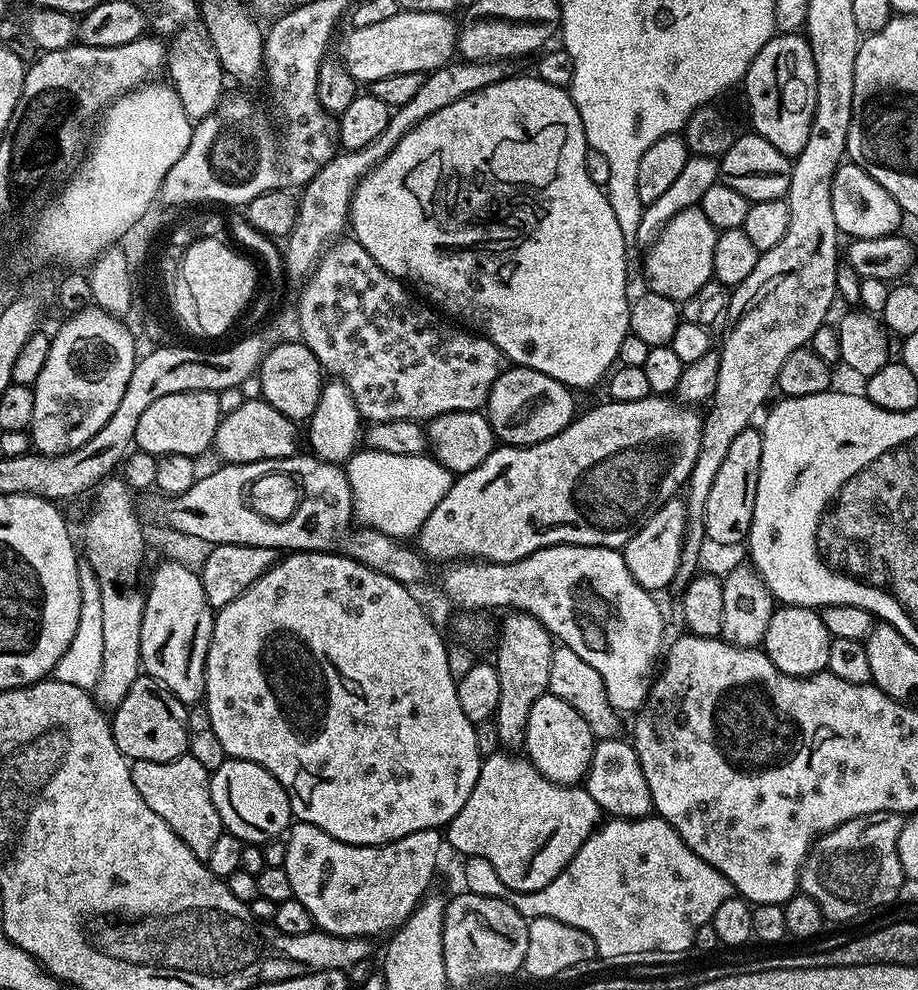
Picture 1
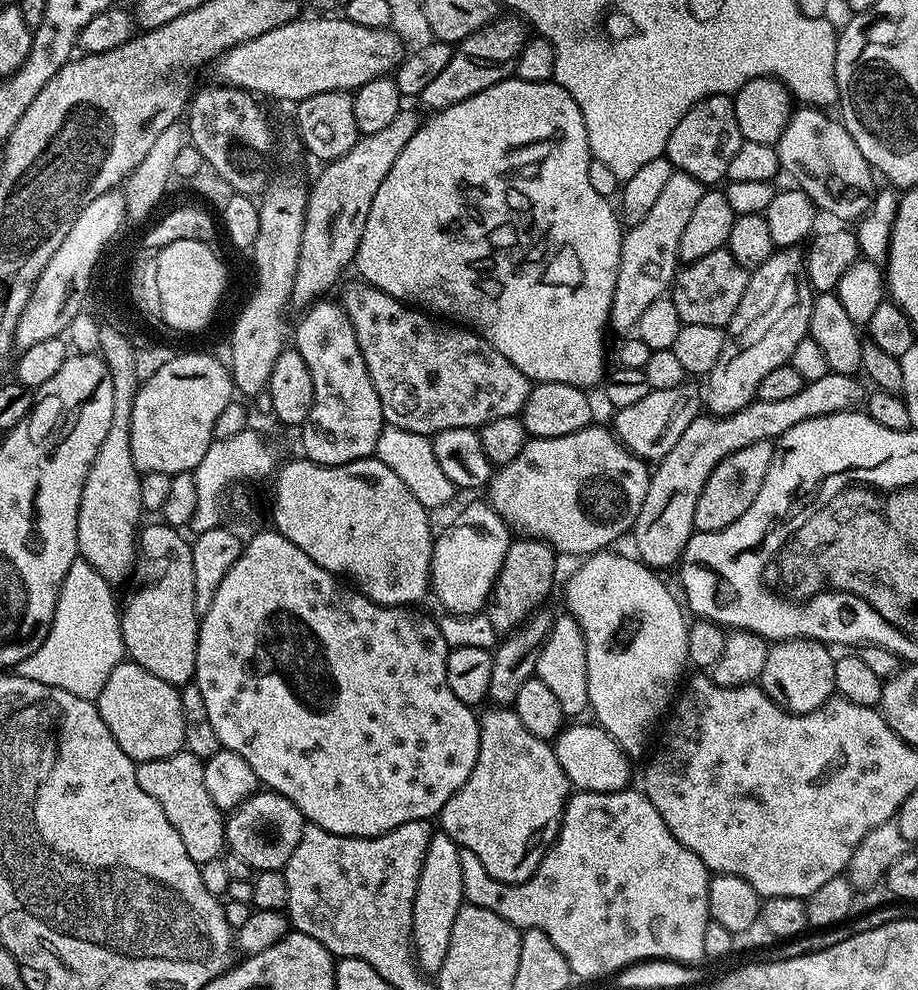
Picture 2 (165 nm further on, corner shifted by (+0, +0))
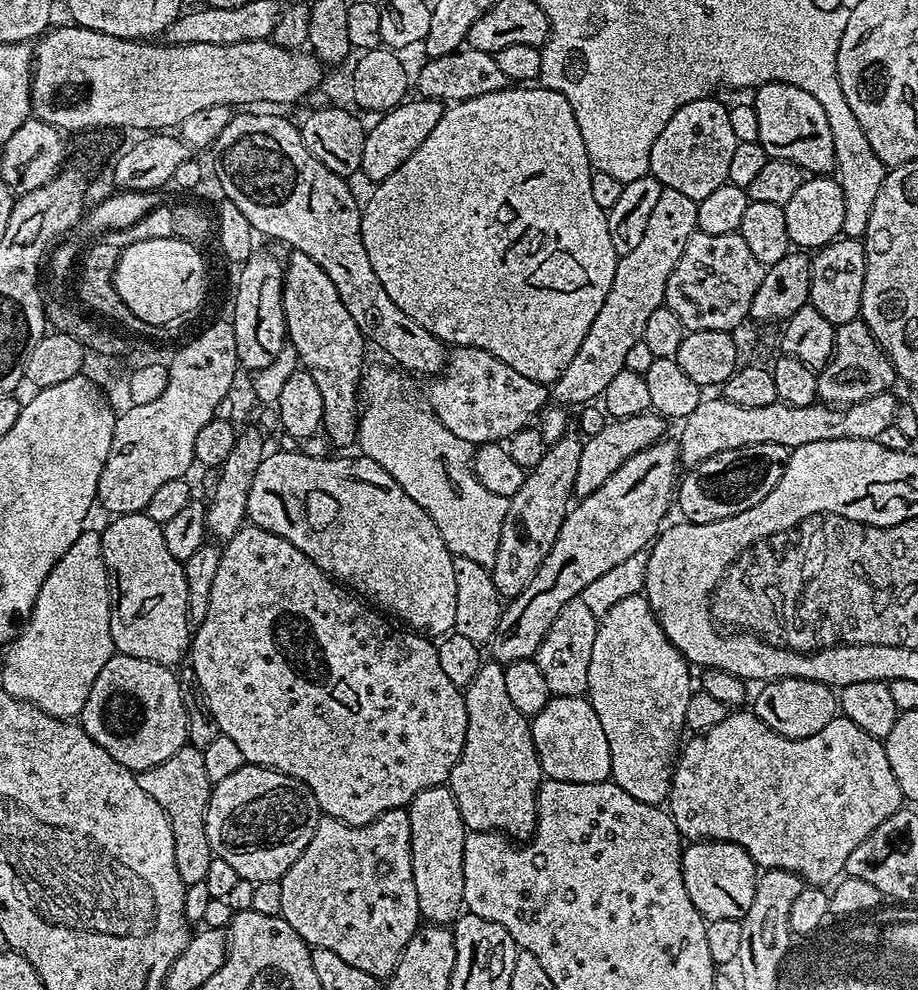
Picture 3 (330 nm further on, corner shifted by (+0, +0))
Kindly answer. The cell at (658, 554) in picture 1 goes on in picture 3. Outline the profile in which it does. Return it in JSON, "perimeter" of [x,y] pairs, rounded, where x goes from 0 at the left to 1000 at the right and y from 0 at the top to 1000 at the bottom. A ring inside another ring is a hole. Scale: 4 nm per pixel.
{"perimeter":[[[975,395],[962,396],[934,408],[907,410],[890,406],[882,410],[861,410],[849,406],[839,410],[800,410],[800,406],[781,402],[764,403],[763,408],[740,429],[741,468],[757,471],[778,463],[778,459],[818,448],[846,448],[865,454],[882,446],[901,444],[958,444],[961,434],[975,426],[981,405]]]}

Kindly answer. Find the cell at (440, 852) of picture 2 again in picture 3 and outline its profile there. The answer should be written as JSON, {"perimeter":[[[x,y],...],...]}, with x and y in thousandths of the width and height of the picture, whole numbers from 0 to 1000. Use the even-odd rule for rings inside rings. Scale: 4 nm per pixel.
{"perimeter":[[[465,796],[444,811],[447,826],[447,851],[449,852],[449,878],[451,879],[451,899],[455,899],[455,919],[459,926],[468,933],[491,935],[503,924],[505,904],[503,903],[503,855],[508,837],[503,822],[499,822],[499,810],[495,810],[491,796]]]}

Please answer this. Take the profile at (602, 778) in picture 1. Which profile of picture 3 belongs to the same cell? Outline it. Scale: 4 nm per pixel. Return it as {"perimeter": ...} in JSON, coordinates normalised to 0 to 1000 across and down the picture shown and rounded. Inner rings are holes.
{"perimeter":[[[602,703],[585,723],[578,724],[577,730],[588,778],[596,787],[626,792],[646,792],[647,790],[659,790],[666,785],[664,749],[660,749],[656,729],[651,729],[651,721],[647,721],[647,713],[639,705],[636,703]]]}

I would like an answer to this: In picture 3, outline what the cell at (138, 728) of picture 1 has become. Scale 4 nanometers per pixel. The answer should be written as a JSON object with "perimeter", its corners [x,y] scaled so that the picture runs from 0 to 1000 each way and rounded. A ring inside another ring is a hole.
{"perimeter":[[[124,661],[118,666],[98,693],[98,705],[89,713],[85,730],[124,770],[133,770],[146,781],[181,770],[185,762],[205,752],[195,682],[184,672],[159,669],[159,665]]]}

